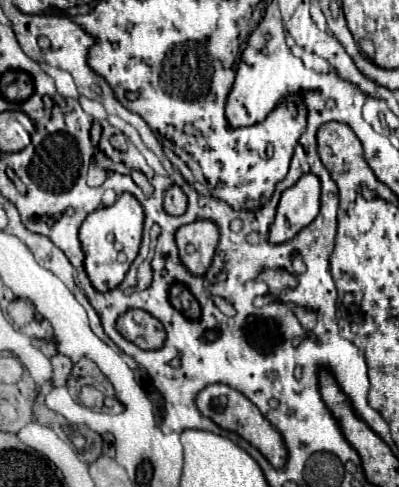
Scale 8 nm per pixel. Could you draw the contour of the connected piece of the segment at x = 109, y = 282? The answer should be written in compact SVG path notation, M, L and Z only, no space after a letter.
M122 193L114 205L100 207L84 219L78 239L84 251L84 271L96 291L104 293L122 283L124 275L128 273L132 261L138 255L138 247L142 239L142 225L144 225L142 205L130 193Z

